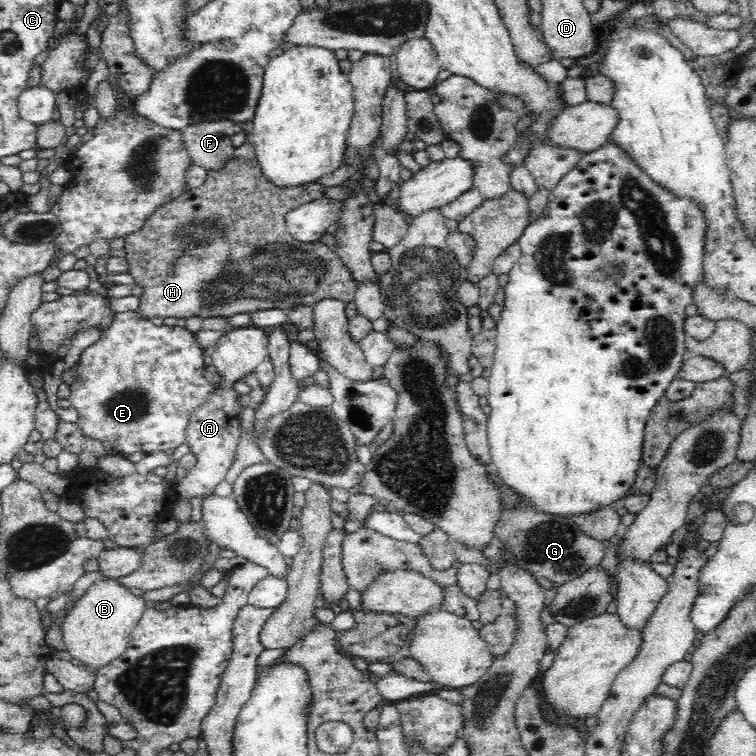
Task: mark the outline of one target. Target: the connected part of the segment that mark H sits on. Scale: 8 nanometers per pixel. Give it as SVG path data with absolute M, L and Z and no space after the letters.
M245 142L235 147L229 159L222 166L216 170L207 171L207 178L201 186L192 188L170 202L166 202L166 204L158 207L147 218L144 226L141 226L136 232L125 236L125 245L123 248L127 252L125 258L128 261L128 265L130 265L127 273L134 278L135 284L138 284L143 290L139 296L140 304L137 316L148 321L155 316L160 316L160 318L170 318L170 316L172 318L192 318L192 316L230 318L230 316L240 314L241 312L251 313L268 308L289 309L297 304L313 306L315 302L323 298L340 299L345 303L354 300L357 282L352 278L351 270L337 257L334 247L328 245L318 246L318 250L314 253L312 243L306 244L306 242L296 240L292 235L287 233L285 227L285 214L287 212L324 197L323 192L327 188L328 186L322 186L316 182L302 183L293 187L276 186L272 181L268 181L267 175L263 173L262 167L260 167L260 163L256 158L254 145L251 142Z

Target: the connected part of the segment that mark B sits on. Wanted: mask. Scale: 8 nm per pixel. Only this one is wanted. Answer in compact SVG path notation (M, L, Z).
M117 579L96 581L67 612L61 624L66 650L80 664L98 670L118 658L128 648L135 626L147 610L142 597L134 596Z

